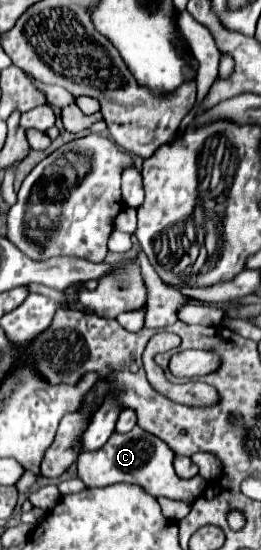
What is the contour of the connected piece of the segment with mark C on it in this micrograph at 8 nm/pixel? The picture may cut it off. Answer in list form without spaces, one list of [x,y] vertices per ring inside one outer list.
[[[135,426],[127,434],[117,434],[117,432],[111,434],[109,442],[97,452],[81,452],[77,458],[77,468],[79,468],[79,478],[87,488],[105,488],[117,482],[129,482],[141,486],[153,498],[165,496],[171,500],[195,502],[195,498],[203,494],[207,485],[199,475],[191,480],[179,478],[173,470],[173,450],[153,434],[141,430],[139,426]]]

